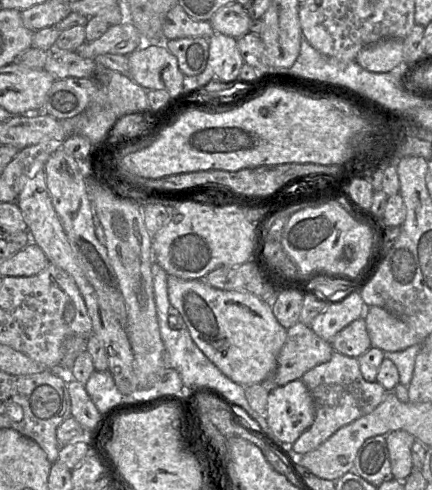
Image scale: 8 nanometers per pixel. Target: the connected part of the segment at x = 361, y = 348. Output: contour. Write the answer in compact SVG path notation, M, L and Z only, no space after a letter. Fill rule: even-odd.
M362 316L339 331L328 342L334 351L355 358L360 357L372 347L366 322Z

